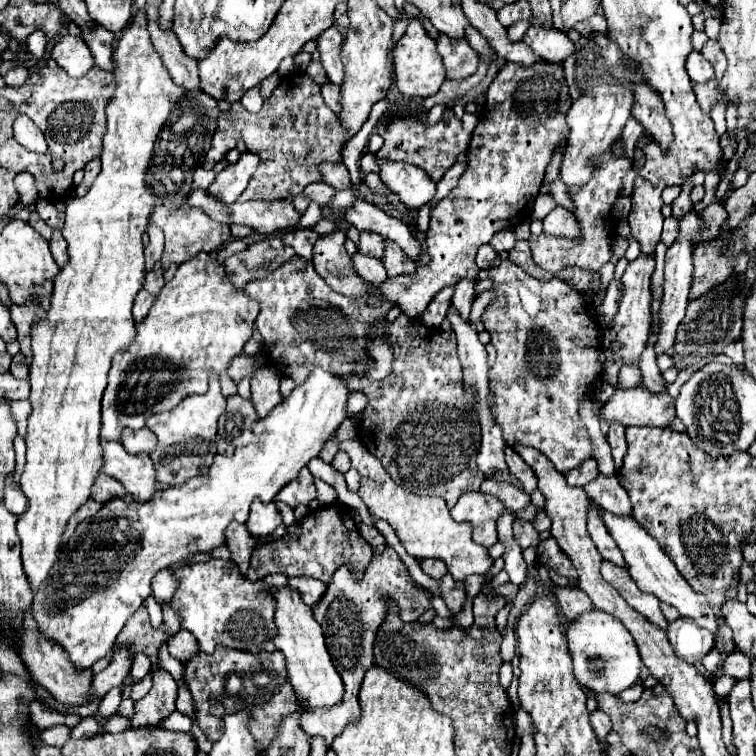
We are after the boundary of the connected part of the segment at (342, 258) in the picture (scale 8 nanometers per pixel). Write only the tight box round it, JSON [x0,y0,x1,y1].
[314,229,372,299]

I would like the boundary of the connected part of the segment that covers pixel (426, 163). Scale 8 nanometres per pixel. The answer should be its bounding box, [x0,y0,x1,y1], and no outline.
[376,109,470,183]

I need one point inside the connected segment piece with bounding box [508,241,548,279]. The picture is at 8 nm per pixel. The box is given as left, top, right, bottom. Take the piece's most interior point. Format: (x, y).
(520, 254)

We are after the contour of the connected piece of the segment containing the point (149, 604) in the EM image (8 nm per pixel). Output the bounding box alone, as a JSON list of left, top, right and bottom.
[143,595,163,628]

